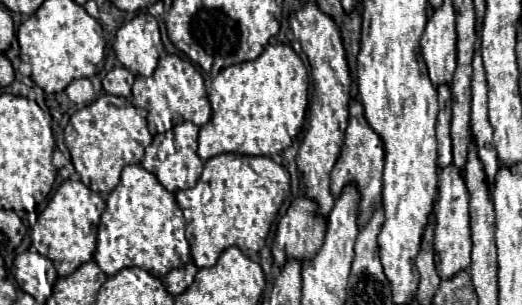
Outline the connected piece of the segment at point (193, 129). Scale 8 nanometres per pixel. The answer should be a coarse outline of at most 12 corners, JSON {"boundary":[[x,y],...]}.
{"boundary":[[185,121],[153,136],[141,165],[171,193],[203,171],[199,127]]}

